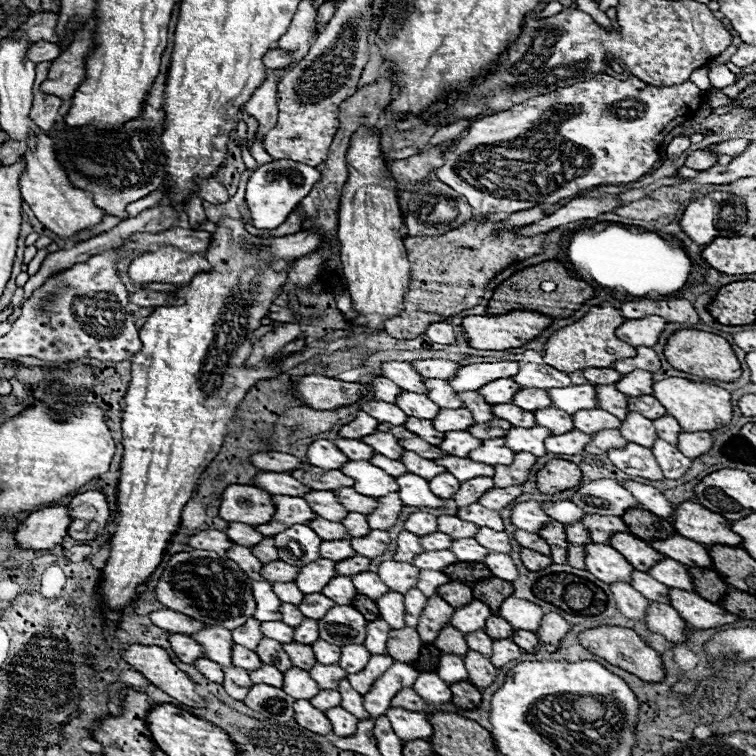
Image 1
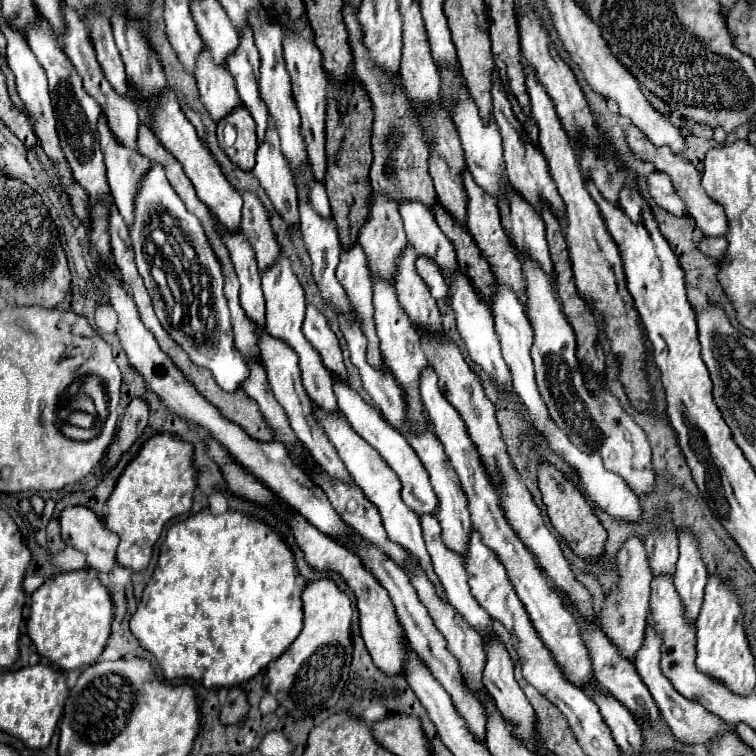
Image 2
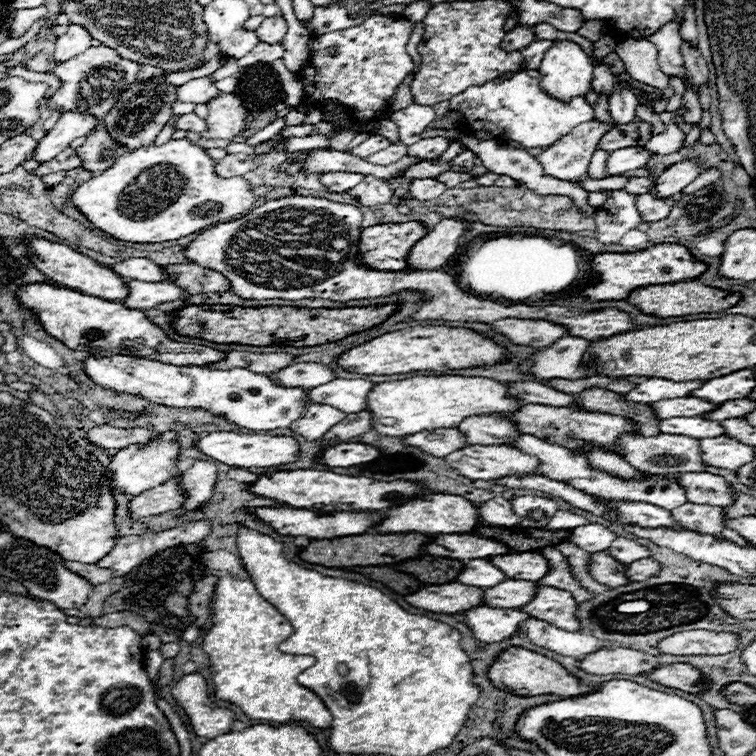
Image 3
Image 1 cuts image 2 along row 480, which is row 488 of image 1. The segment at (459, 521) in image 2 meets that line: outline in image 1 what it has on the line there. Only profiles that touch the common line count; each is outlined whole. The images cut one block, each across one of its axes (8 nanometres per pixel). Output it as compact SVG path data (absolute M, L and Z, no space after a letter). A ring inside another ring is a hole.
M450 472L438 474L436 478L430 480L430 490L440 498L452 498L452 494L456 494L458 488L460 488L460 480L456 480Z

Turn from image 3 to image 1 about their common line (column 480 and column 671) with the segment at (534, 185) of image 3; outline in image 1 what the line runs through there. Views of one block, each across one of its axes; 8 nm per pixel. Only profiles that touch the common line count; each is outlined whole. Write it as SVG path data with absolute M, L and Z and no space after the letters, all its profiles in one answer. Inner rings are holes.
M678 136L678 138L672 138L672 142L670 142L670 144L668 144L668 148L666 148L668 160L678 160L678 156L680 156L684 150L688 150L688 146L690 146L688 136Z

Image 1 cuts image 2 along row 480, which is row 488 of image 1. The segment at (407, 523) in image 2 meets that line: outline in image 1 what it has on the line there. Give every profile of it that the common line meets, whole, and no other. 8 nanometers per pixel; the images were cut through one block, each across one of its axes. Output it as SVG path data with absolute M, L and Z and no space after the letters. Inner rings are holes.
M368 460L348 462L348 466L344 466L342 472L356 480L354 488L360 490L360 494L368 494L372 498L382 498L384 494L400 490L394 476L386 474L384 470L380 470L378 466L374 466Z

